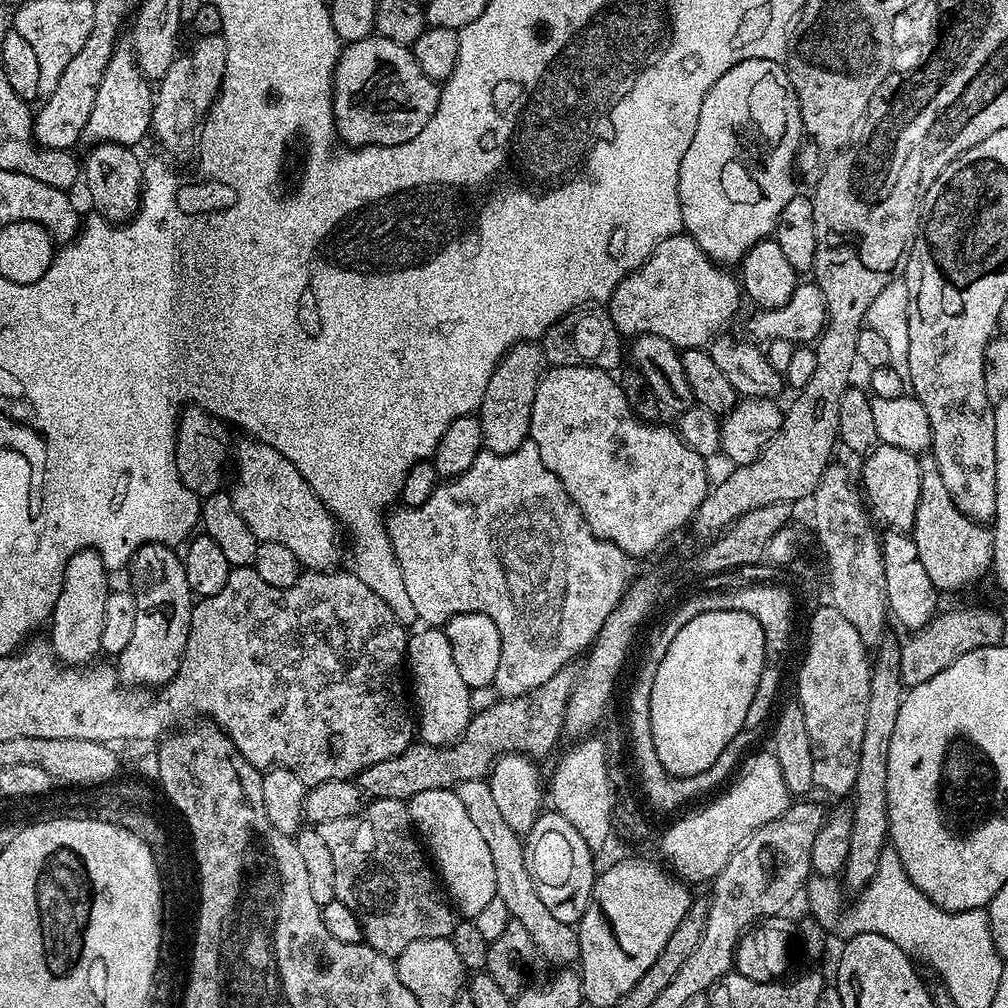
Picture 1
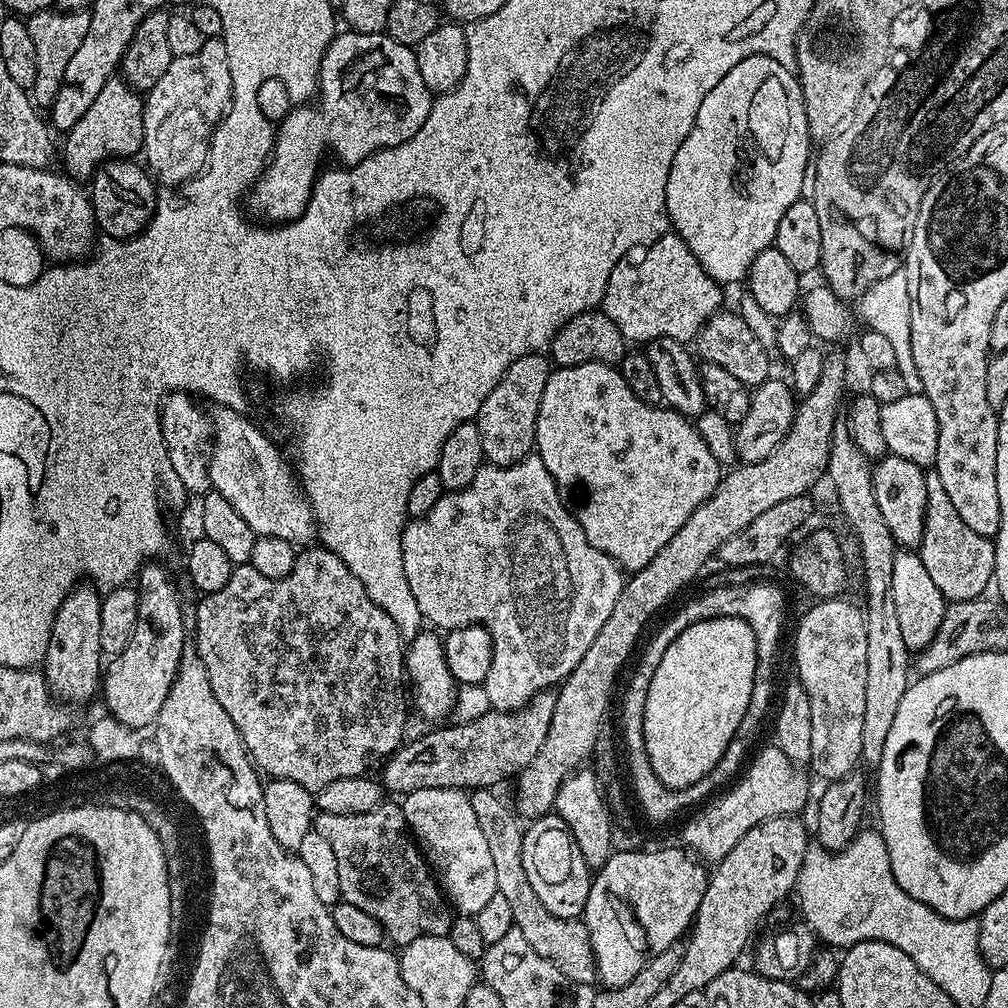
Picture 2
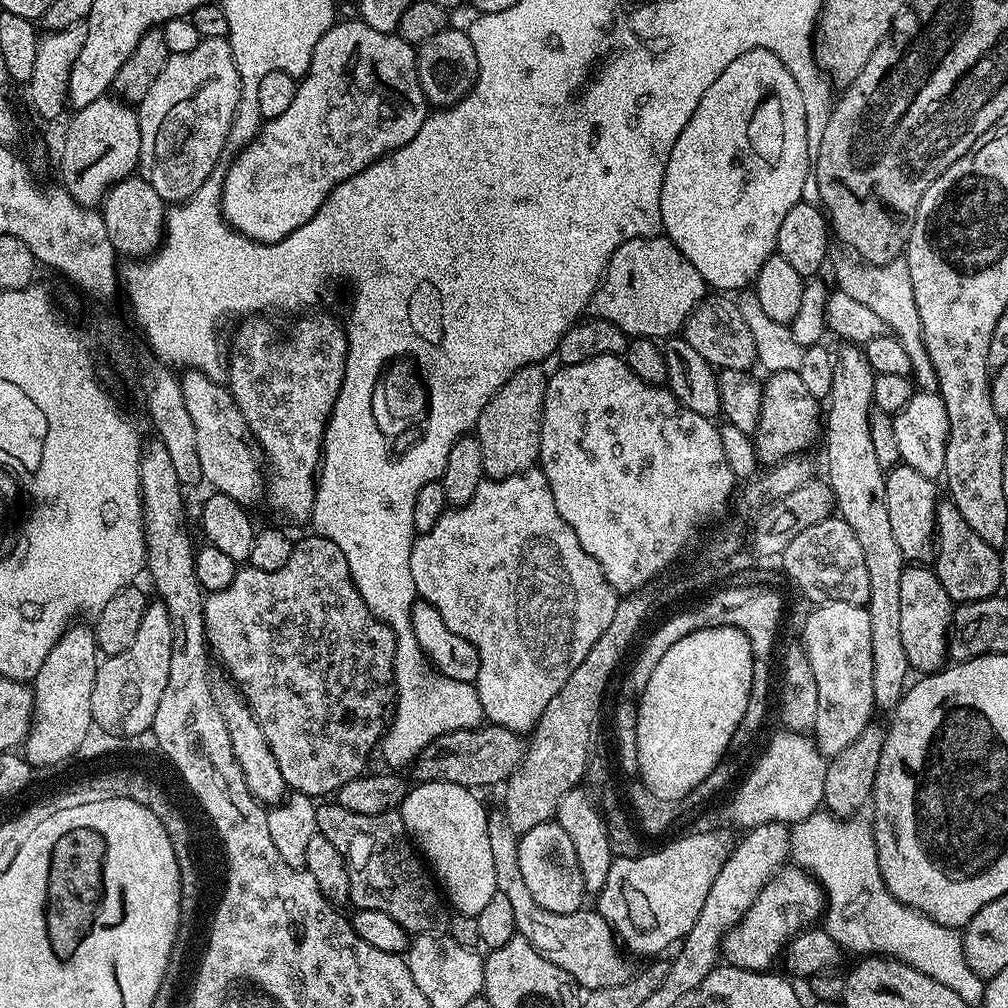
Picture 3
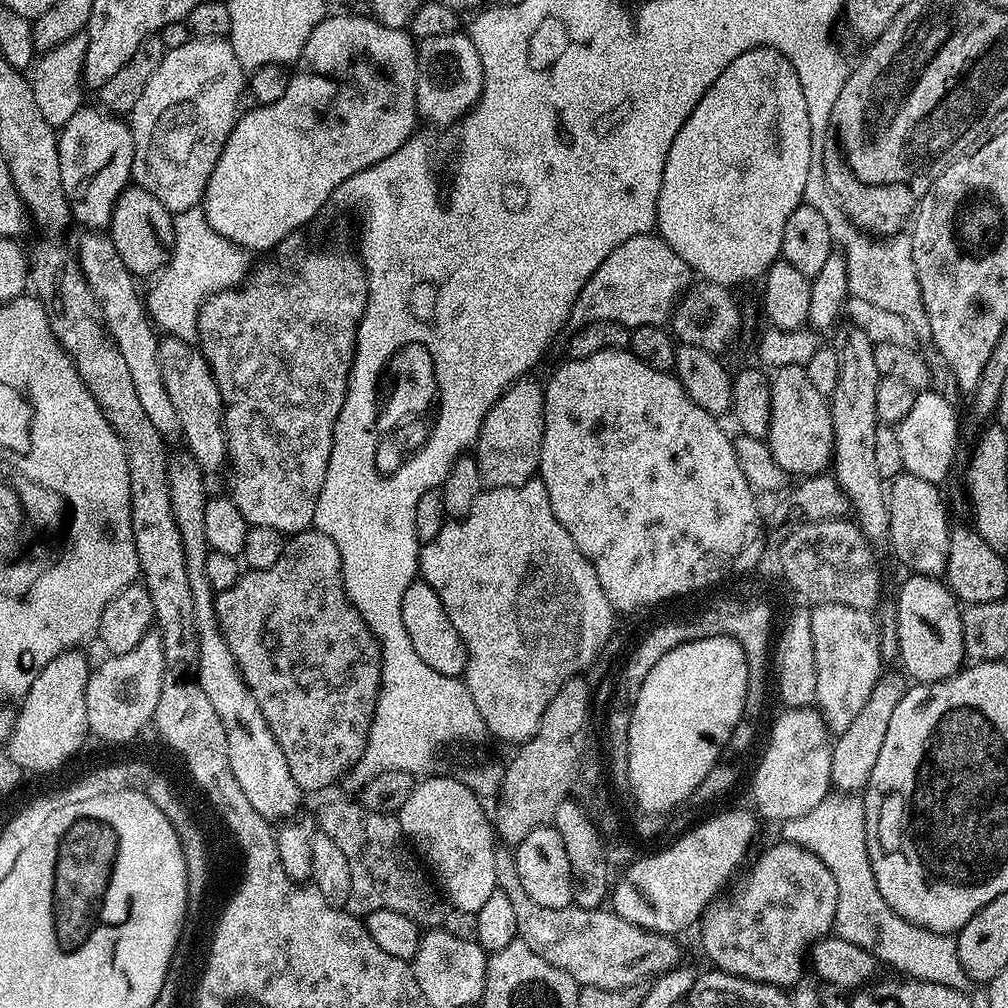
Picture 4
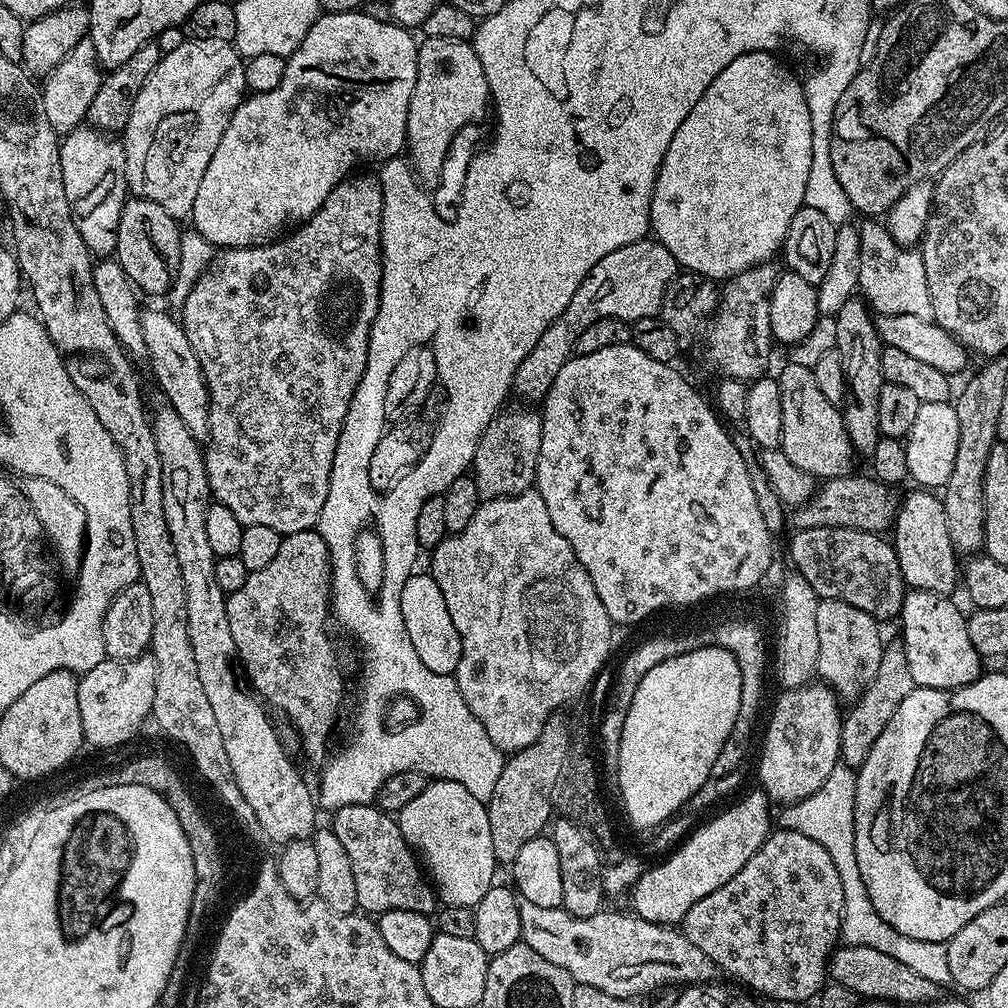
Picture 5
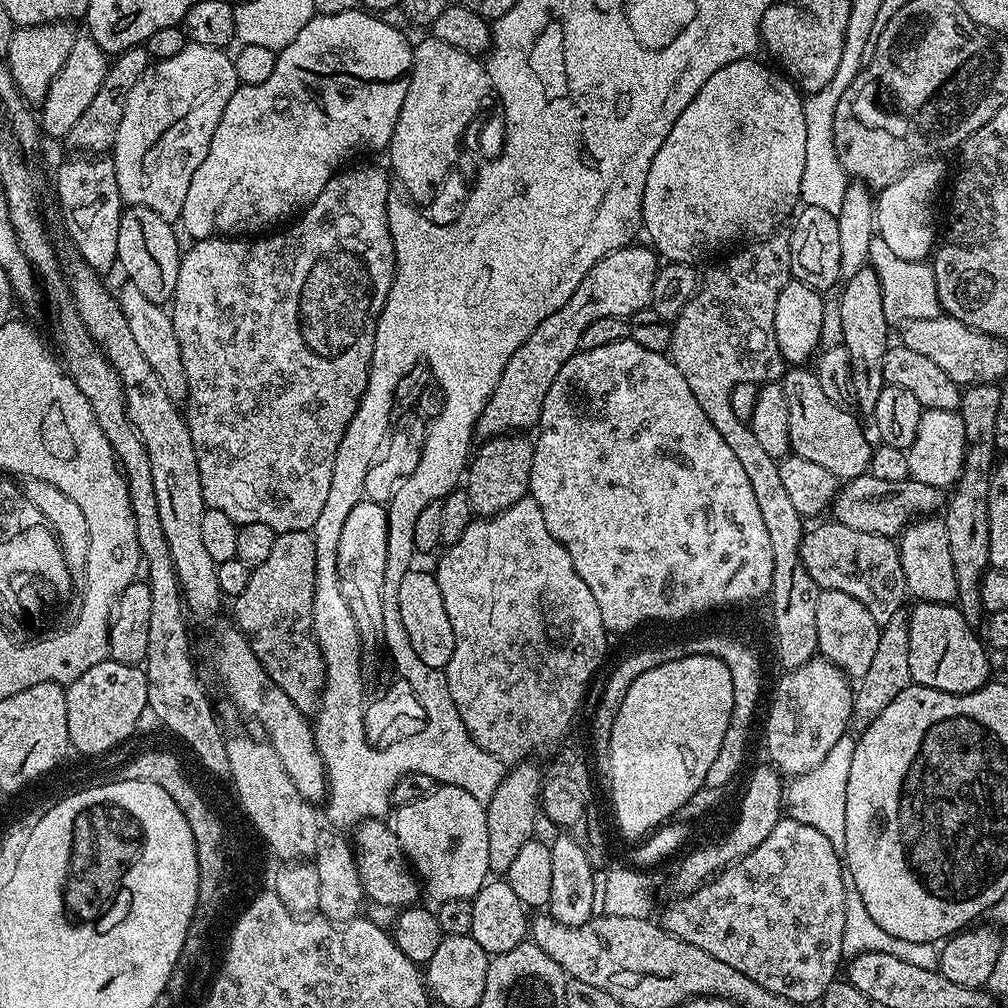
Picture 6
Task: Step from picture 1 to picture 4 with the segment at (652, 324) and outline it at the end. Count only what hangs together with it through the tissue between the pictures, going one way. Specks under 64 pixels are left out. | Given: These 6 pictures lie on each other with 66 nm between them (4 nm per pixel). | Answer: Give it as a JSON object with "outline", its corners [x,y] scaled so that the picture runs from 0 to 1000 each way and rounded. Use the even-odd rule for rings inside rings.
{"outline":[[[654,232],[626,234],[599,257],[581,284],[577,284],[566,316],[608,317],[624,327],[635,321],[658,322],[672,305],[671,293],[678,288],[683,274],[684,266]]]}

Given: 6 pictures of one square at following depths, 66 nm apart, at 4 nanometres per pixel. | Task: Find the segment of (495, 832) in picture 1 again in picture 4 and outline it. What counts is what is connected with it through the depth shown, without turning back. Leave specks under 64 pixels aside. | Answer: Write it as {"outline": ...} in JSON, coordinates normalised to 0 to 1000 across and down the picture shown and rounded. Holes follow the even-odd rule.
{"outline":[[[493,840],[490,871],[494,884],[506,891],[514,914],[513,930],[520,933],[530,946],[542,950],[546,958],[562,962],[562,966],[576,978],[601,982],[624,980],[627,976],[656,968],[676,955],[675,940],[666,928],[629,919],[606,903],[534,899],[534,895],[518,883],[518,875],[514,875],[514,859],[507,840]]]}

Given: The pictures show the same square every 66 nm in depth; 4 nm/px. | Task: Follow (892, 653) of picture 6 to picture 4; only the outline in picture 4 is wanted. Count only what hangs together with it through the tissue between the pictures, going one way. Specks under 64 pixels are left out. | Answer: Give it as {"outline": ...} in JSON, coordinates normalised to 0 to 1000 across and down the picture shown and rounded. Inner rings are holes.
{"outline":[[[878,666],[874,670],[867,685],[863,685],[863,692],[859,692],[859,700],[852,705],[847,716],[825,734],[823,772],[829,786],[849,788],[860,780],[863,764],[867,764],[867,756],[871,754],[871,747],[875,744],[875,736],[879,736],[883,712],[887,712],[887,704],[891,704],[891,696],[895,696],[899,686],[898,672],[890,667]]]}

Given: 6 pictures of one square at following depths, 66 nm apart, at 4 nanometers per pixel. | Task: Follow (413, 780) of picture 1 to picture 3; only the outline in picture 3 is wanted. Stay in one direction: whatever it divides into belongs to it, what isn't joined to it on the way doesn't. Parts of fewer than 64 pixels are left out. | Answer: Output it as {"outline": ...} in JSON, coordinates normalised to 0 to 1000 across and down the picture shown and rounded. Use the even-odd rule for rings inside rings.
{"outline":[[[481,717],[474,722],[450,724],[431,732],[431,736],[427,736],[413,749],[407,765],[414,770],[412,773],[417,776],[422,774],[438,774],[438,776],[450,776],[459,782],[477,784],[476,782],[484,782],[487,778],[499,779],[510,763],[518,756],[521,741],[522,734],[517,727],[507,726],[493,718]]]}

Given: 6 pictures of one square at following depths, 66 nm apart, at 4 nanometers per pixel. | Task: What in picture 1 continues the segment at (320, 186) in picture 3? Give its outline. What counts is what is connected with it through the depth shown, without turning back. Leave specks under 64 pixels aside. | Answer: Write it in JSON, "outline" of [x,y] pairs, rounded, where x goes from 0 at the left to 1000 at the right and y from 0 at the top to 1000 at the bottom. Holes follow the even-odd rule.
{"outline":[[[370,34],[358,40],[350,40],[338,51],[329,78],[329,112],[333,115],[333,134],[340,142],[350,147],[395,145],[399,141],[407,141],[407,137],[419,133],[419,125],[423,125],[423,121],[427,121],[427,117],[431,117],[431,109],[435,109],[435,101],[437,100],[437,88],[438,84],[434,80],[428,79],[423,73],[419,73],[419,65],[415,65],[406,45],[387,42],[387,38],[376,34]]]}

